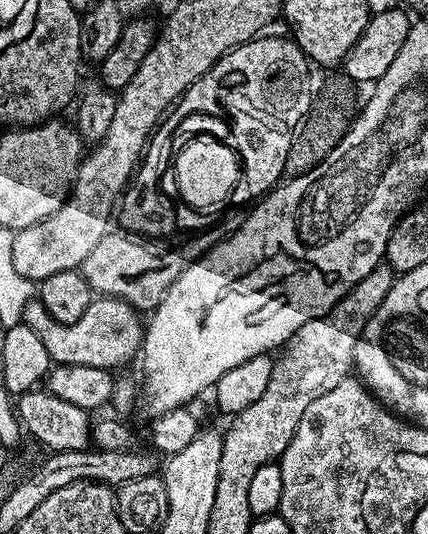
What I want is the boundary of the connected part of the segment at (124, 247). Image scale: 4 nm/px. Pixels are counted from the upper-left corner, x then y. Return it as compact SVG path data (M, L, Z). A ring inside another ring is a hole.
M231 209L227 215L226 229L211 225L200 230L194 236L196 239L191 239L184 245L184 259L175 251L169 252L168 255L155 255L153 248L146 247L146 242L140 241L130 234L108 233L105 237L101 237L101 241L97 241L96 247L89 252L89 257L85 257L81 268L83 276L85 281L89 281L92 292L96 296L120 299L140 313L150 313L165 297L165 293L171 288L173 281L177 281L177 277L185 266L185 260L194 261L203 258L206 252L213 250L221 240L226 239L229 232L241 229L244 218L242 210Z

